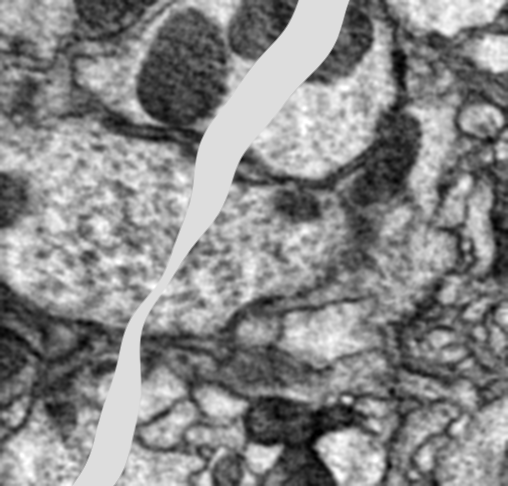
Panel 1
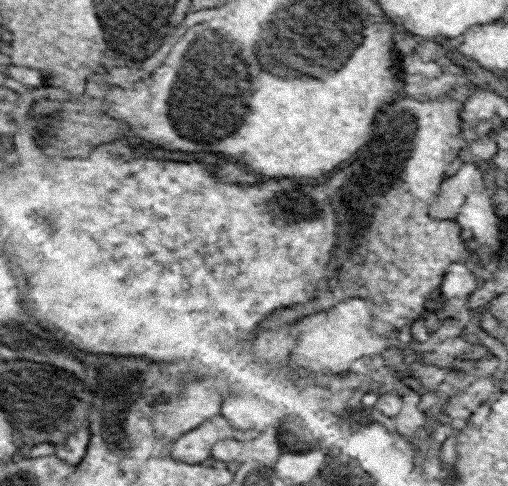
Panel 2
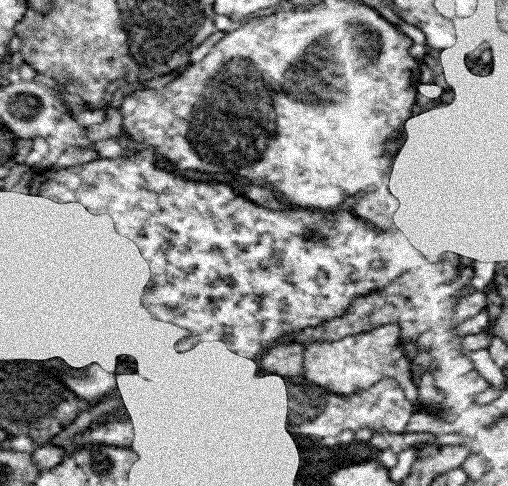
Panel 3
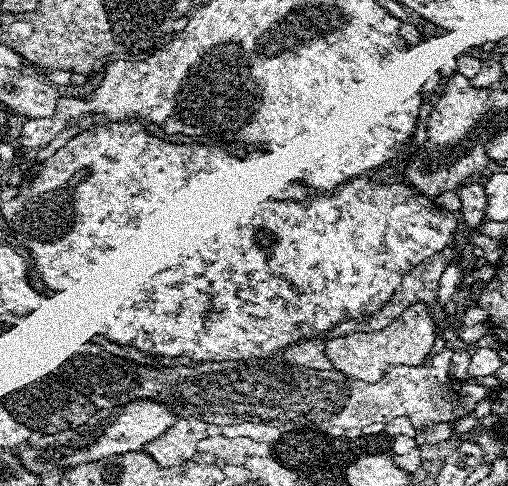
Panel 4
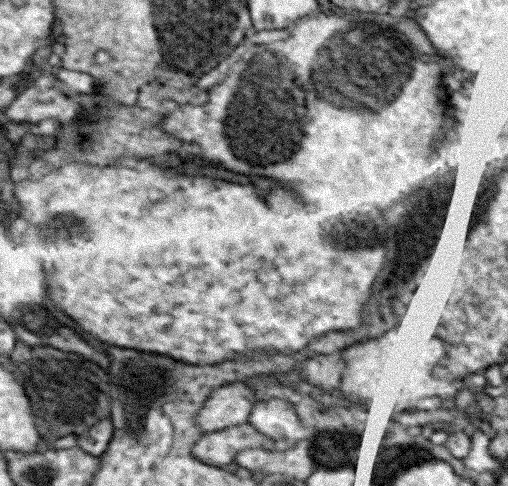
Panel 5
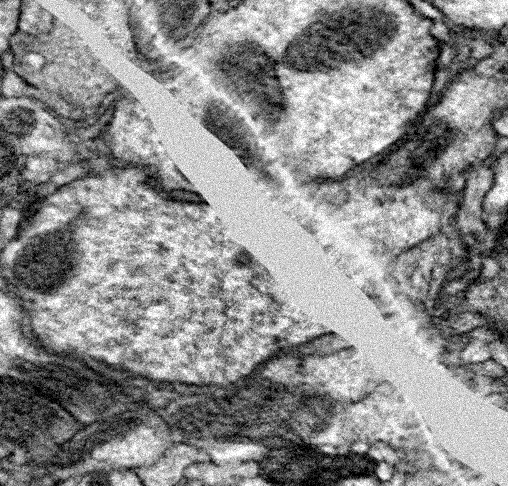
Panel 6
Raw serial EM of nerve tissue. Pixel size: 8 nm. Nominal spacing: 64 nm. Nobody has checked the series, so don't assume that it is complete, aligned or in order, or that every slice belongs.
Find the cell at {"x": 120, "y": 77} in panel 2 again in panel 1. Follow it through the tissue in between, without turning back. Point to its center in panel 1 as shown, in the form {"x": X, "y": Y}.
{"x": 86, "y": 46}

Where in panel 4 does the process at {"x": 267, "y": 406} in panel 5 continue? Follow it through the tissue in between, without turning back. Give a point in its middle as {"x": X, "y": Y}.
{"x": 259, "y": 432}

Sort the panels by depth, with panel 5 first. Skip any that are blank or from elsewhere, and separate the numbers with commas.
5, 2, 1, 3, 6, 4

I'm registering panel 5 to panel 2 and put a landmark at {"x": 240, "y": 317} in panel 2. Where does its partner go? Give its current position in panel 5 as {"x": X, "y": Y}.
{"x": 291, "y": 336}

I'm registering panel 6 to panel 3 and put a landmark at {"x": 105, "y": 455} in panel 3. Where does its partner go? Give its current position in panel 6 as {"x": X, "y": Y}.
{"x": 102, "y": 474}

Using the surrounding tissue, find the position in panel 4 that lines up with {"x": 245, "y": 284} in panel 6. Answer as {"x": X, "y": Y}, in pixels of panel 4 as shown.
{"x": 263, "y": 267}

